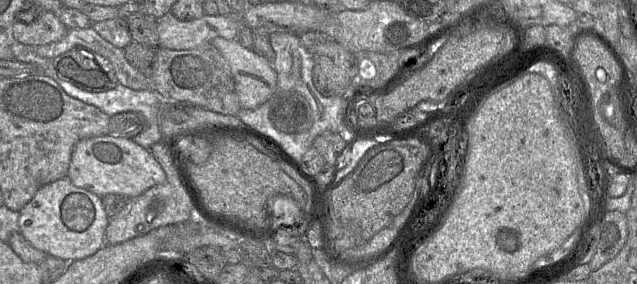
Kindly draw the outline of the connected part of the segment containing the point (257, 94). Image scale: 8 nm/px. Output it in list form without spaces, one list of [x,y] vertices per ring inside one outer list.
[[[216,37],[210,43],[219,50],[230,66],[242,109],[256,109],[276,93],[277,73],[272,62],[258,55],[253,49],[243,47],[236,39]]]

